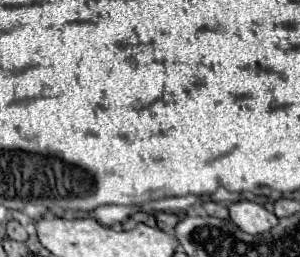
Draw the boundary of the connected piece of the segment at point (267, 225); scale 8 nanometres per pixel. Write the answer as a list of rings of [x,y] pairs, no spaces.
[[[253,201],[233,203],[233,205],[229,207],[229,215],[231,215],[231,221],[233,221],[241,231],[251,233],[251,235],[265,233],[265,231],[269,231],[271,227],[277,225],[275,213],[267,211],[265,207],[253,203]]]

